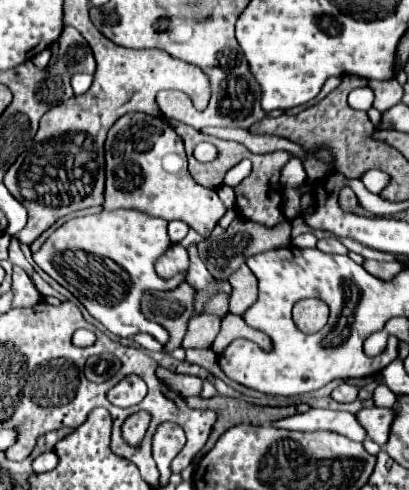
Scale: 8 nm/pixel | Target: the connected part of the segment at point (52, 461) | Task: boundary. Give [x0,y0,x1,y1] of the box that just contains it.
[33,452,57,474]

